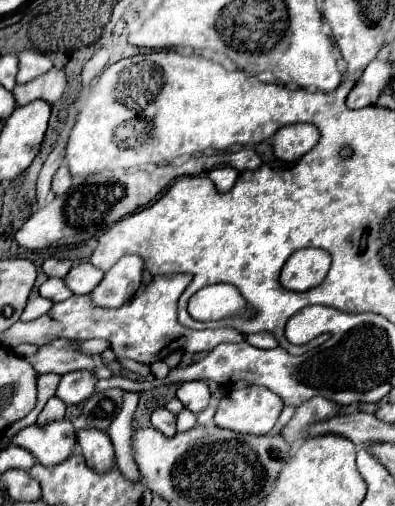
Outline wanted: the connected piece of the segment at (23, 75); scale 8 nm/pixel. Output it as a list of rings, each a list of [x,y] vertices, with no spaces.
[[[24,50],[24,52],[20,52],[18,60],[20,60],[18,76],[16,76],[18,84],[30,82],[36,76],[40,76],[40,74],[44,74],[44,72],[48,72],[52,68],[52,60],[46,54],[36,52],[36,50]]]

